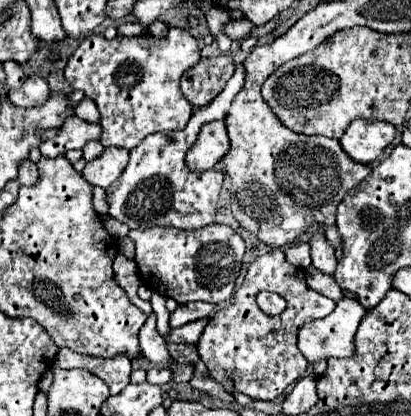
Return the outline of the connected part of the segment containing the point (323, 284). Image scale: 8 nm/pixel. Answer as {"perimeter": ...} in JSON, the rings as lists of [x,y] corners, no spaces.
{"perimeter":[[[308,267],[306,269],[306,279],[308,279],[308,285],[312,287],[312,289],[316,289],[318,293],[322,293],[322,295],[326,295],[326,297],[330,297],[330,299],[334,299],[334,301],[338,301],[338,299],[342,299],[344,295],[342,295],[342,289],[334,283],[334,277],[330,277],[330,275],[322,275],[316,267]]]}

